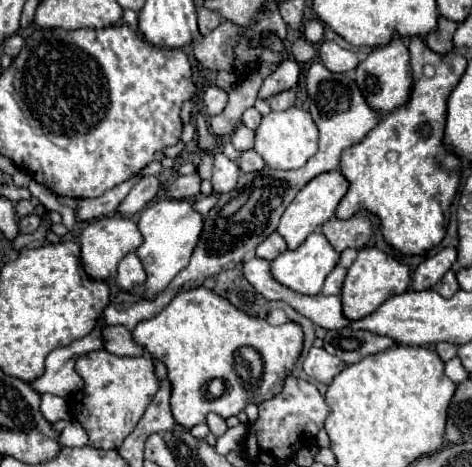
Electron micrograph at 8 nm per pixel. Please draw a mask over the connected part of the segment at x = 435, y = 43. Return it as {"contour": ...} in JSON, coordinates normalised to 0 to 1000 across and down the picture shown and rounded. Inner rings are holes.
{"contour":[[[928,36],[928,62],[903,75],[903,92],[924,113],[949,113],[958,109],[958,75],[966,66],[966,49],[949,45],[941,36]]]}

